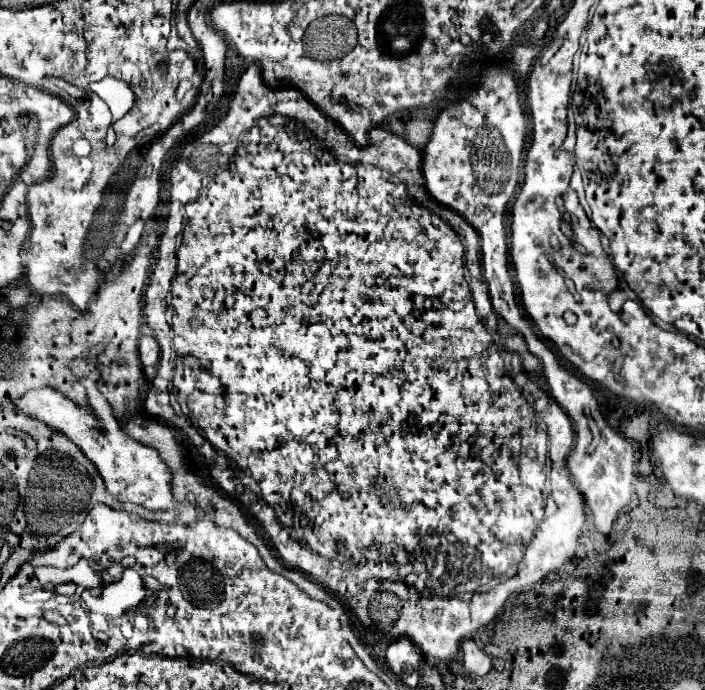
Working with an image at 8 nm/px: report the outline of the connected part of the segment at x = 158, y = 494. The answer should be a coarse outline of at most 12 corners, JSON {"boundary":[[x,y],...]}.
{"boundary":[[94,381],[92,410],[54,388],[16,408],[68,436],[124,504],[176,510],[158,452],[122,432]]}

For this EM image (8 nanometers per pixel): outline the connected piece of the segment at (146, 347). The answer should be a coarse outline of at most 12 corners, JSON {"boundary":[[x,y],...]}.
{"boundary":[[140,338],[140,360],[144,368],[156,368],[158,342]]}

